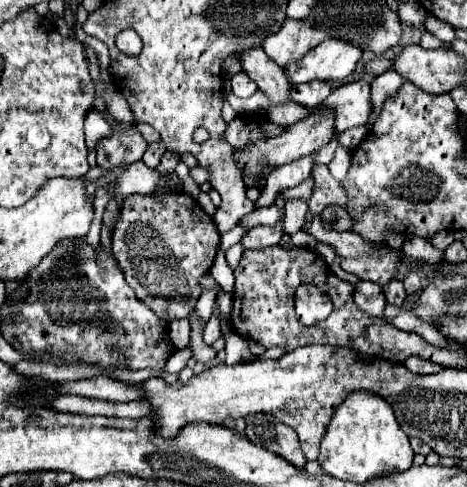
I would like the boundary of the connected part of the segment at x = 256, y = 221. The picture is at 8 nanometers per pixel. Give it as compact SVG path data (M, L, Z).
M276 205L264 207L264 209L254 209L250 215L246 215L242 221L238 221L238 225L242 225L244 229L252 229L258 225L274 225L278 223L282 217L282 211L278 211Z

